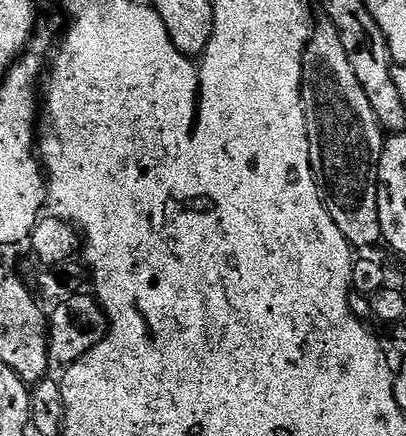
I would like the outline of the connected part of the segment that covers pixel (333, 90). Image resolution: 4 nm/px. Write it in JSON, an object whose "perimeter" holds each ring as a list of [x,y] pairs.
{"perimeter":[[[323,21],[320,27],[318,24],[312,30],[311,40],[303,52],[303,108],[307,114],[311,171],[315,174],[315,184],[319,187],[319,195],[327,207],[329,217],[333,217],[337,229],[341,229],[352,248],[371,247],[383,239],[377,209],[377,188],[379,158],[383,152],[385,132],[373,113],[373,105],[369,105],[369,97],[365,97],[365,89],[361,89],[356,75],[353,74],[353,65],[349,65],[345,45],[341,45],[341,37],[330,21]]]}

